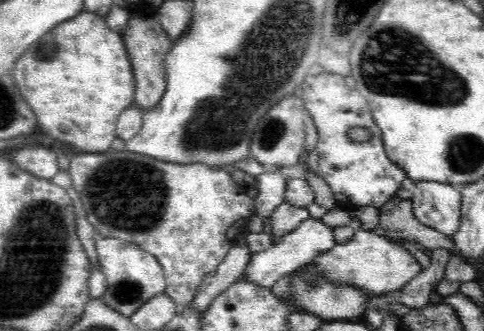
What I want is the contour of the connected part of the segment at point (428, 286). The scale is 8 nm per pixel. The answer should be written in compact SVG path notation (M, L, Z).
M449 249L432 250L429 256L429 265L417 277L414 277L408 284L395 291L385 292L380 296L371 296L368 299L369 309L383 309L389 305L400 303L407 307L421 309L430 303L429 297L436 289L435 283L445 279L445 265L452 258Z

